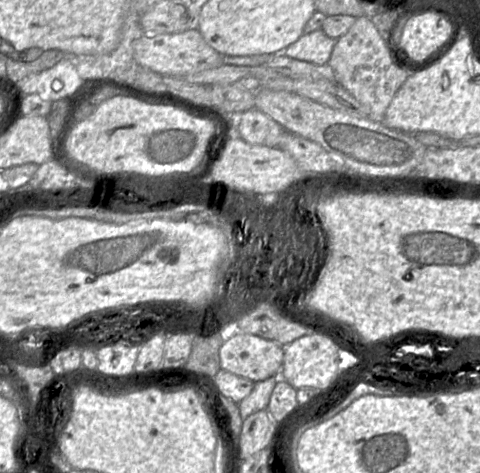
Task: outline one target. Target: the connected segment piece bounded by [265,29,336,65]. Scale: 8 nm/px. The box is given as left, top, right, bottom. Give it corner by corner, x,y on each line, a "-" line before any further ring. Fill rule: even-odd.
318,29
309,34
303,33
297,41
286,48
265,54
286,55
297,60
324,65
330,59
335,42
336,39
328,37
322,29

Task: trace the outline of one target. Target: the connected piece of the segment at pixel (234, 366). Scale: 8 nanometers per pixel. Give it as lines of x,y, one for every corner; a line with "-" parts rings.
252,334
235,335
220,348
221,369
260,382
279,375
284,359
281,345

